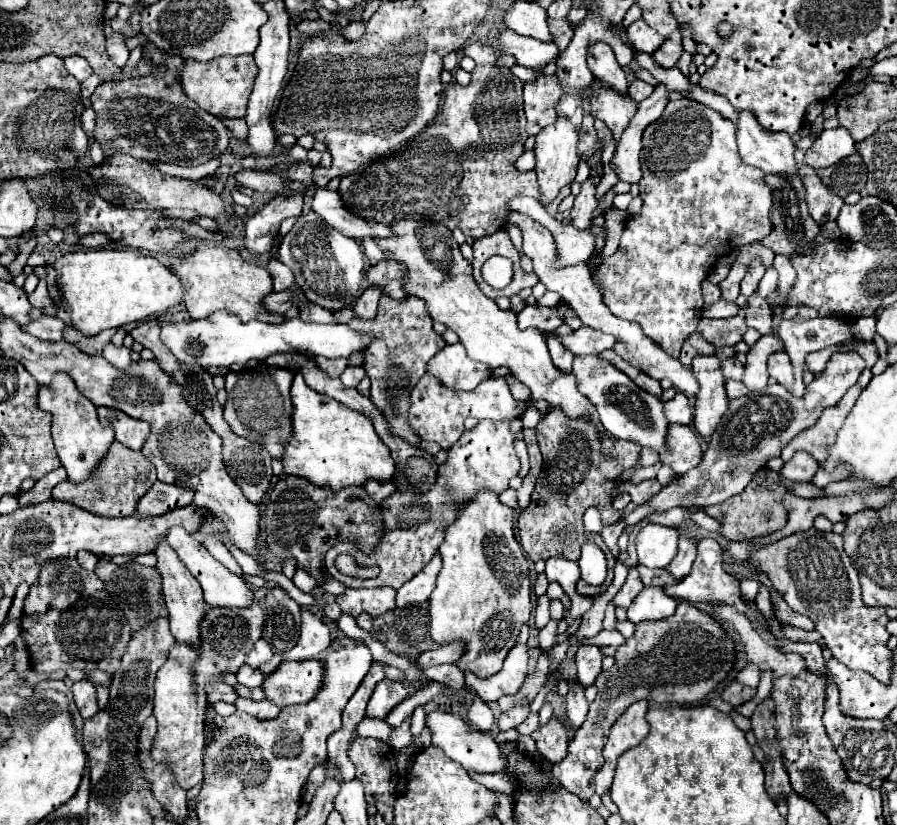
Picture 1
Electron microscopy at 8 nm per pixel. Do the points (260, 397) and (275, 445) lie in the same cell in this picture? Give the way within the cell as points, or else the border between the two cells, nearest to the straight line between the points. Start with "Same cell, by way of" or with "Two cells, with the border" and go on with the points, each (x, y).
Same cell, by way of (273, 446)

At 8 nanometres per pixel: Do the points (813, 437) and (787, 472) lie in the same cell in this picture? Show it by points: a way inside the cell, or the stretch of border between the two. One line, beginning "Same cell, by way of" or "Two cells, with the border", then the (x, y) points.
Two cells, with the border (785, 463), (799, 451), (811, 454), (811, 457), (814, 457), (819, 463)

